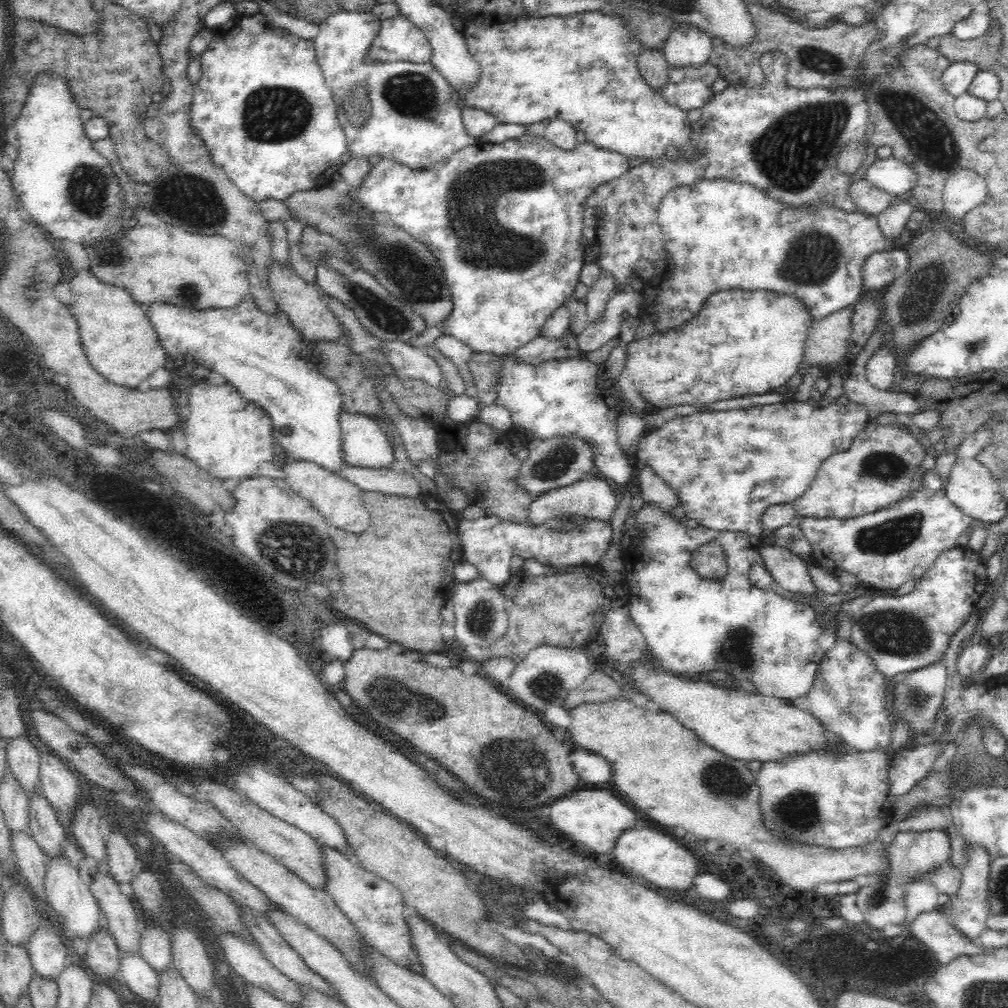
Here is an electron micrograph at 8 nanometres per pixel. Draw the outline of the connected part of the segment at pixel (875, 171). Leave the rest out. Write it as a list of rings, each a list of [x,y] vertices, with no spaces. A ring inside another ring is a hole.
[[[880,158],[876,160],[866,174],[866,180],[880,190],[894,192],[900,196],[910,196],[910,192],[916,188],[920,180],[920,170],[912,166],[912,162],[900,160],[900,158]]]

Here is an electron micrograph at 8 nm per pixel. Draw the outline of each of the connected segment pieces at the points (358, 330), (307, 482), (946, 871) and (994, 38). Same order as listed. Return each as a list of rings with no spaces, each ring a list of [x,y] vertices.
[[[290,214],[290,222],[286,224],[286,226],[288,226],[288,246],[286,246],[288,262],[292,262],[292,264],[296,266],[296,272],[300,274],[300,278],[304,278],[304,282],[308,282],[308,284],[314,286],[316,290],[320,290],[320,296],[322,296],[322,300],[328,304],[328,308],[330,308],[330,312],[334,314],[334,318],[340,320],[342,324],[346,324],[346,326],[354,332],[356,350],[358,350],[358,352],[362,352],[362,350],[374,346],[376,342],[372,342],[372,340],[364,334],[366,328],[360,326],[362,322],[358,320],[356,312],[354,312],[352,308],[348,308],[344,302],[340,302],[340,300],[328,296],[328,294],[320,288],[320,284],[318,284],[318,268],[314,268],[312,264],[304,262],[304,258],[300,256],[300,230],[302,230],[302,224],[304,224],[304,222],[300,222],[298,218],[294,218],[294,216]]]
[[[292,462],[284,466],[284,472],[286,472],[286,480],[292,486],[292,490],[304,496],[308,502],[312,502],[314,508],[322,516],[326,516],[330,524],[342,526],[344,532],[352,532],[352,534],[360,534],[372,526],[372,518],[364,504],[364,490],[352,484],[350,480],[346,480],[344,476],[332,474],[314,462]]]
[[[946,858],[940,864],[934,864],[932,868],[912,872],[912,876],[908,880],[902,880],[902,882],[932,884],[938,894],[946,894],[946,896],[952,898],[952,896],[958,894],[960,880],[962,880],[962,866],[956,864],[954,860]]]
[[[996,24],[986,34],[966,40],[950,32],[948,36],[942,36],[938,50],[944,52],[952,62],[974,60],[976,64],[980,64],[982,70],[994,70],[1004,50],[1004,26]]]

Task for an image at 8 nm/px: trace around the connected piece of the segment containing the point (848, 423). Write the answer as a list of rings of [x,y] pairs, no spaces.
[[[786,402],[766,406],[730,408],[724,412],[692,412],[688,416],[676,416],[662,422],[660,428],[650,428],[636,442],[634,466],[650,468],[658,478],[668,484],[682,502],[688,518],[700,526],[718,530],[748,532],[754,538],[762,538],[764,512],[776,504],[792,504],[804,494],[828,456],[850,448],[854,436],[870,424],[870,416],[864,406],[848,404],[840,406],[830,402],[826,408],[814,408],[808,402]]]

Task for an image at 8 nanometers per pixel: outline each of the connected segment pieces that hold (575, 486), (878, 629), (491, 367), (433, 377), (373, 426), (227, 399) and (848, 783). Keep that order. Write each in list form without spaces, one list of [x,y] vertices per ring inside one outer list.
[[[590,474],[584,480],[576,480],[576,482],[570,482],[570,484],[562,486],[562,488],[554,488],[554,490],[532,496],[532,500],[526,506],[526,524],[540,524],[548,516],[552,516],[554,512],[560,512],[560,508],[564,512],[580,512],[580,514],[600,516],[600,518],[610,520],[614,516],[614,510],[616,510],[618,502],[620,502],[618,488],[610,480],[606,480],[602,474]]]
[[[956,546],[936,560],[912,592],[900,596],[880,594],[854,610],[852,642],[886,680],[932,668],[948,656],[950,640],[964,628],[970,614],[978,612],[978,602],[986,588],[992,586],[980,554]]]
[[[480,350],[474,352],[472,360],[468,360],[468,368],[472,372],[474,384],[478,388],[478,396],[482,404],[492,404],[500,396],[500,386],[504,378],[504,368],[506,368],[506,356]]]
[[[400,340],[384,342],[384,348],[388,348],[388,360],[402,376],[422,376],[432,386],[444,384],[440,364],[436,362],[436,358],[426,354],[424,348],[410,342],[400,342]]]
[[[342,414],[344,450],[350,466],[392,470],[394,444],[386,432],[380,430],[378,420],[358,414]]]
[[[198,380],[192,386],[190,416],[182,424],[182,432],[188,444],[186,456],[194,460],[202,470],[212,474],[212,478],[248,478],[258,474],[262,462],[272,462],[274,448],[274,420],[268,408],[256,400],[248,400],[236,384],[224,380],[222,384],[212,384],[208,380]]]
[[[884,750],[862,752],[860,756],[848,756],[848,760],[834,760],[834,756],[802,756],[800,760],[788,760],[780,764],[762,764],[758,774],[760,786],[760,818],[762,826],[782,844],[806,844],[806,846],[826,846],[832,850],[854,848],[868,844],[876,838],[886,824],[892,822],[892,804],[898,796],[890,792],[890,760]]]

